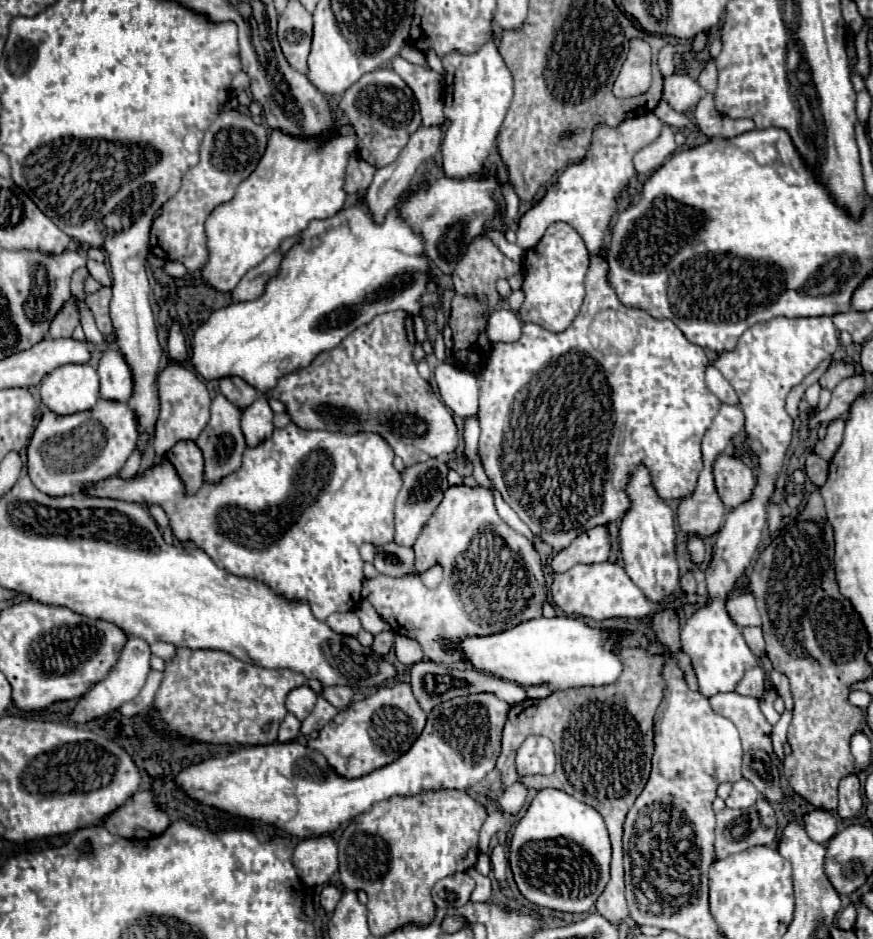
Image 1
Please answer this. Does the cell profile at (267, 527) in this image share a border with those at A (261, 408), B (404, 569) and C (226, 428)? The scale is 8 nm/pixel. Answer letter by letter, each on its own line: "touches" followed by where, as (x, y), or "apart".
A: touches (261, 441)
B: touches (385, 543)
C: touches (231, 473)

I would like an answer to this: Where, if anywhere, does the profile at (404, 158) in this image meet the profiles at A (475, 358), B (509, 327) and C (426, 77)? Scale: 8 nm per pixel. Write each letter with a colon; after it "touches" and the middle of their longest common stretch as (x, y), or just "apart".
A: apart
B: apart
C: touches (432, 126)

